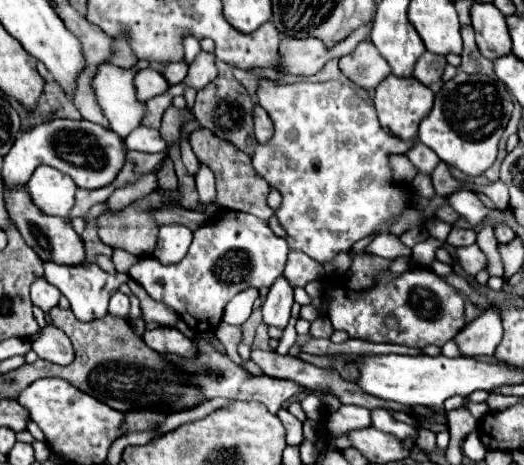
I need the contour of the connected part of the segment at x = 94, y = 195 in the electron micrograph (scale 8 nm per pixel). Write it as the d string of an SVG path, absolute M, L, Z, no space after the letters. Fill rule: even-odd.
M113 182L113 184L109 184L109 186L101 188L101 190L81 190L81 188L77 188L75 206L73 206L73 210L71 210L69 216L71 218L73 216L85 216L91 206L95 206L99 202L105 202L115 188L121 188L121 184L119 182Z

